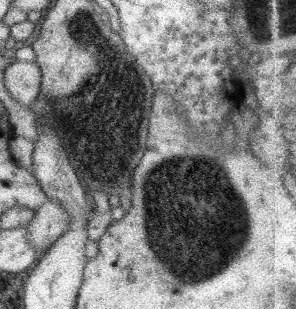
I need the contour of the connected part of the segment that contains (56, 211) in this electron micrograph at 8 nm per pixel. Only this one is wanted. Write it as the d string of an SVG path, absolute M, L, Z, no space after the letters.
M51 198L39 206L35 217L26 226L27 238L37 248L37 257L41 258L41 252L45 253L69 229L71 215Z

